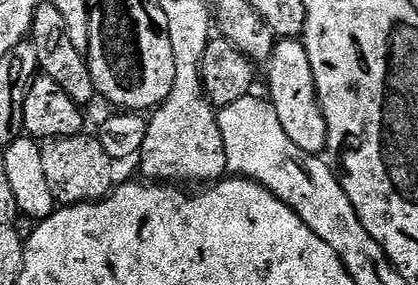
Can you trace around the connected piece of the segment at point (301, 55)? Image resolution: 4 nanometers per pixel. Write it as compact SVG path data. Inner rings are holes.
M278 39L268 60L270 68L266 71L266 83L270 86L268 102L274 107L280 119L280 129L288 135L288 141L298 147L307 157L314 157L323 150L318 144L318 126L323 123L322 112L314 94L314 78L308 65L306 51L298 39Z

